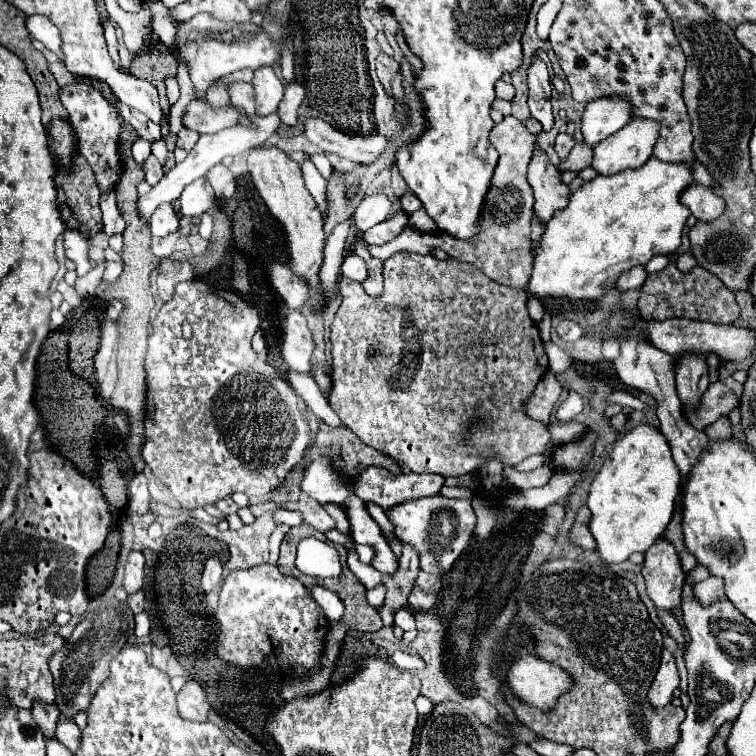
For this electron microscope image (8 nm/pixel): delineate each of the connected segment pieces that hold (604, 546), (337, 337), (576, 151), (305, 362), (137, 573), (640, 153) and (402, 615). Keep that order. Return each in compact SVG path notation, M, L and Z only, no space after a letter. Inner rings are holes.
M638 424L620 436L594 478L588 496L588 508L592 510L590 532L598 542L600 558L606 564L618 564L628 560L632 552L646 552L672 520L678 486L680 472L670 458L670 448L660 428Z
M398 252L384 262L382 276L384 276L384 292L382 292L382 298L378 298L378 300L370 298L364 292L362 284L348 280L348 278L340 280L342 304L336 312L336 318L332 324L332 334L330 334L332 390L330 390L328 402L330 402L332 410L338 414L338 418L342 420L342 424L348 426L366 446L370 446L378 452L386 452L388 456L392 456L396 460L402 460L412 472L430 472L430 474L440 474L440 476L464 476L464 474L472 472L474 468L478 468L490 456L496 456L498 460L506 462L506 466L516 466L518 462L522 462L524 458L528 458L532 454L544 454L544 450L550 442L546 424L528 420L522 412L522 402L532 394L534 386L538 384L542 374L548 370L548 358L544 352L542 338L538 334L536 324L532 322L532 318L526 312L526 292L500 286L494 280L490 280L488 276L484 276L478 268L474 268L466 262L458 262L454 258L436 260L428 254L424 256L424 254ZM470 418L482 418L484 426L468 430L466 424Z
M582 140L572 148L570 158L566 158L566 162L562 162L558 168L560 170L582 170L588 168L592 162L592 148L588 148Z
M292 310L284 320L284 338L282 338L282 356L286 364L302 374L312 370L312 352L314 338L308 328L308 322L300 310Z
M130 552L124 572L124 590L128 594L138 592L142 588L142 578L144 578L144 556L142 552Z
M632 118L622 130L594 146L592 168L596 168L598 174L616 174L626 168L638 168L652 156L656 140L658 122Z
M398 610L396 618L394 618L394 626L400 626L402 630L414 630L416 628L414 614L408 612L408 610Z

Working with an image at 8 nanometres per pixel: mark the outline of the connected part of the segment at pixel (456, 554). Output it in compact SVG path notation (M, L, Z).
M428 496L420 500L410 500L386 510L388 520L394 524L394 536L402 546L412 546L420 556L420 570L426 574L442 576L446 574L454 562L468 550L470 536L476 524L476 514L472 510L470 500L460 498L444 498L444 496Z

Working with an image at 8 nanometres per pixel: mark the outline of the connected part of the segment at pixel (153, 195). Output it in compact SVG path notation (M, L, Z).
M274 112L274 114L268 114L268 116L258 116L258 118L254 116L252 122L254 122L254 128L232 126L232 128L226 128L226 130L216 132L216 134L202 134L200 140L196 142L194 150L188 152L186 160L178 162L168 174L164 174L162 180L160 180L156 186L153 186L147 194L138 198L138 210L141 219L148 222L160 204L170 202L170 200L174 200L174 198L179 198L187 185L204 176L212 166L216 166L218 162L222 162L222 158L226 158L226 156L236 156L236 154L242 154L242 152L250 150L252 146L264 144L266 138L272 136L272 134L276 132L276 128L280 126L280 118L278 118L276 112Z

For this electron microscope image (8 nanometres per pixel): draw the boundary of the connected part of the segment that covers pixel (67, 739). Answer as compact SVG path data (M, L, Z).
M60 718L58 720L58 728L56 728L56 738L58 742L62 742L72 754L76 754L78 746L80 746L80 740L82 740L82 734L80 734L80 728L76 726L76 722L68 720L68 718Z

